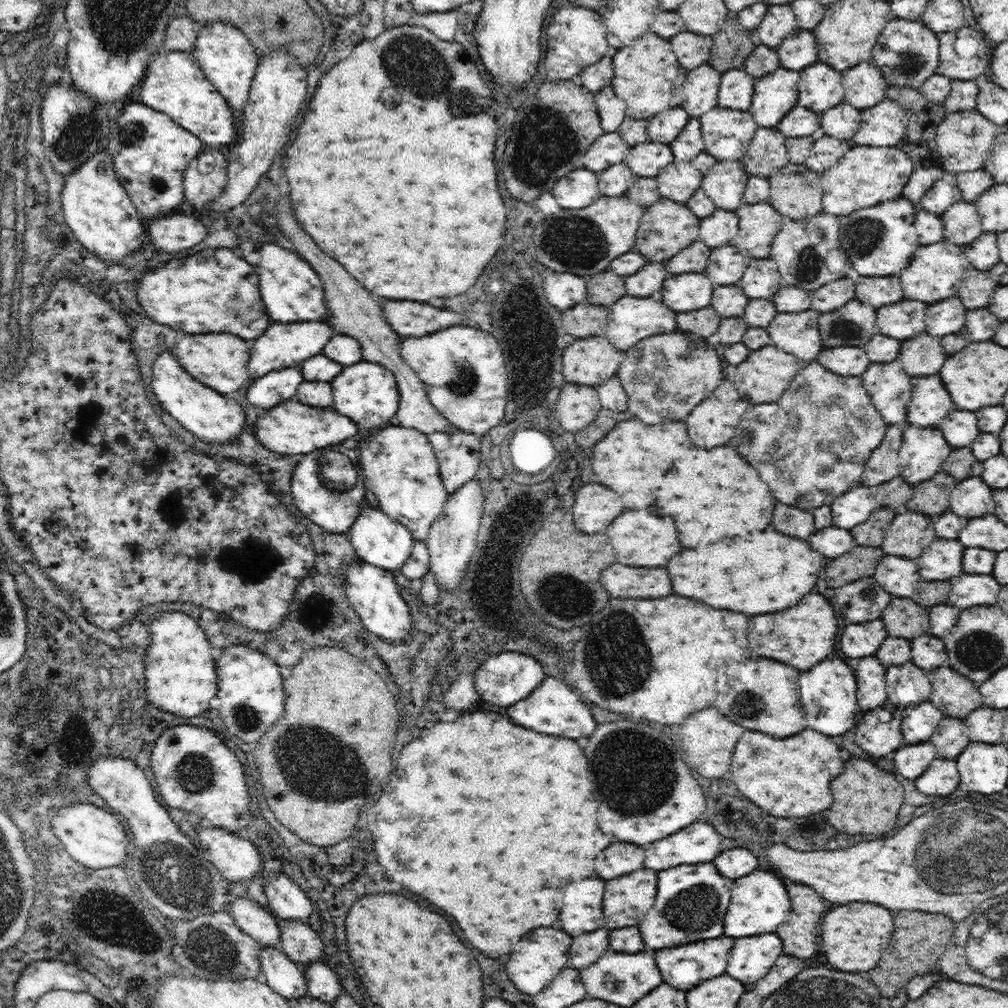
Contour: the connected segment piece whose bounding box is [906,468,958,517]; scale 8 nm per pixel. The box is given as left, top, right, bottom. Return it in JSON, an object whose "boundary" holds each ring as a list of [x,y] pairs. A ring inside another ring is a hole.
{"boundary":[[[942,468],[930,480],[913,485],[914,494],[906,504],[907,510],[937,516],[946,512],[950,492],[958,482]]]}

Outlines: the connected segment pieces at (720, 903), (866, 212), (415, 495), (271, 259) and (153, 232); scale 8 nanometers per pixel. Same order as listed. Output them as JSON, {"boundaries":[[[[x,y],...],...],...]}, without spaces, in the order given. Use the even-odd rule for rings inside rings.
{"boundaries":[[[[688,864],[674,866],[672,870],[662,870],[658,874],[658,896],[654,908],[638,924],[646,950],[670,948],[680,942],[696,942],[706,938],[718,938],[724,934],[724,914],[730,902],[730,892],[734,884],[722,876],[715,864]],[[676,916],[676,922],[674,922]]],[[[907,198],[884,202],[868,209],[862,209],[852,216],[838,216],[840,219],[840,249],[848,262],[856,268],[855,276],[894,276],[910,264],[910,256],[921,245],[914,226],[918,208]]],[[[388,424],[360,444],[360,464],[366,472],[366,480],[372,484],[378,508],[391,519],[396,519],[400,525],[404,525],[412,533],[414,541],[425,543],[432,522],[442,512],[449,496],[442,484],[439,462],[427,435],[413,428]]],[[[275,242],[262,244],[258,248],[260,254],[260,292],[262,300],[266,304],[266,312],[276,322],[288,324],[288,322],[326,322],[328,318],[328,307],[324,301],[324,286],[318,278],[318,274],[312,270],[312,266],[302,260],[294,251],[284,250]]],[[[168,216],[146,222],[147,242],[154,244],[162,252],[190,250],[202,243],[208,228],[193,216]]]]}

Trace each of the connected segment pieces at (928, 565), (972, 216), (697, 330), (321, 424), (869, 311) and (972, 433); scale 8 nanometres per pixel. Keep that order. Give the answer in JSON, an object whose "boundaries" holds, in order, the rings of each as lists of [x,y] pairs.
{"boundaries":[[[[933,540],[917,559],[923,582],[948,580],[962,572],[964,546],[958,540]]],[[[958,199],[941,215],[944,223],[943,236],[962,246],[976,240],[983,233],[981,220],[973,202]]],[[[712,305],[700,308],[700,310],[680,312],[677,314],[678,328],[689,333],[700,335],[706,340],[715,340],[722,317],[716,314]]],[[[295,396],[260,414],[256,420],[255,436],[261,445],[272,452],[302,456],[310,454],[312,450],[344,442],[346,438],[356,436],[356,432],[358,432],[356,422],[338,413],[333,406],[314,408],[300,402]]],[[[850,300],[839,309],[821,313],[818,328],[823,347],[863,348],[876,332],[876,310],[858,300]]],[[[952,410],[948,418],[944,418],[937,426],[953,448],[970,446],[970,442],[981,433],[974,412],[968,410]]]]}

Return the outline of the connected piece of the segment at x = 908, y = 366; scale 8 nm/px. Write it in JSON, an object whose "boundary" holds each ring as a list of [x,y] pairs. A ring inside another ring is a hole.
{"boundary":[[[922,332],[920,336],[912,336],[910,340],[902,342],[897,359],[902,363],[906,374],[928,376],[928,374],[940,372],[940,368],[946,360],[946,354],[942,350],[940,338],[934,338],[926,332]]]}

